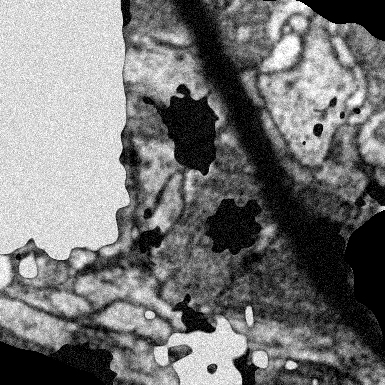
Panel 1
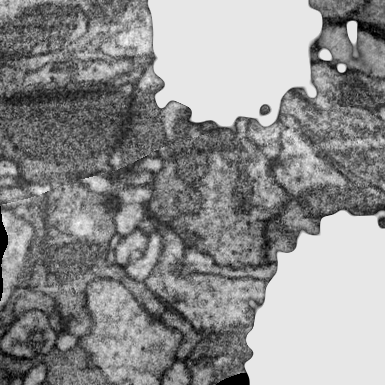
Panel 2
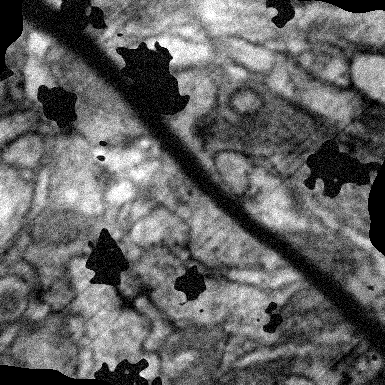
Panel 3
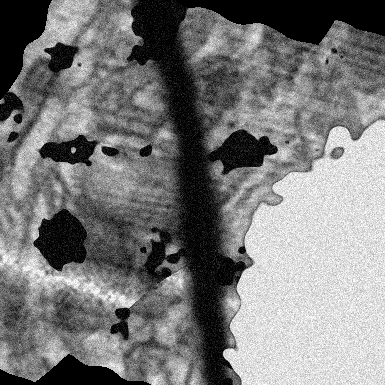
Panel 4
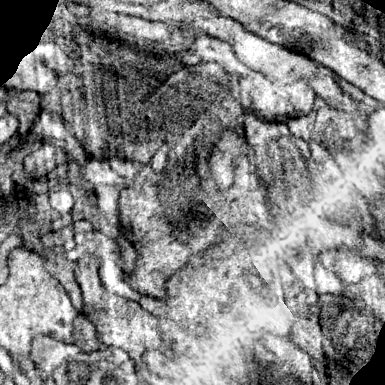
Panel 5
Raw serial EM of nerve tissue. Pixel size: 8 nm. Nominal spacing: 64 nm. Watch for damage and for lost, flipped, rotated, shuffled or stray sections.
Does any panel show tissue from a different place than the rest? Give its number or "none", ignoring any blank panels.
none

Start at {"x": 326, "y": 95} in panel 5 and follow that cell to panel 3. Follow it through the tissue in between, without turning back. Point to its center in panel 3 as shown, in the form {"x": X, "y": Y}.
{"x": 253, "y": 57}

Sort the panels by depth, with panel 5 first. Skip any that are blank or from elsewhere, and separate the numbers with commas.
5, 1, 4, 2, 3

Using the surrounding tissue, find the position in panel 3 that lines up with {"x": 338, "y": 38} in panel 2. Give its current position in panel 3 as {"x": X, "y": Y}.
{"x": 370, "y": 69}

